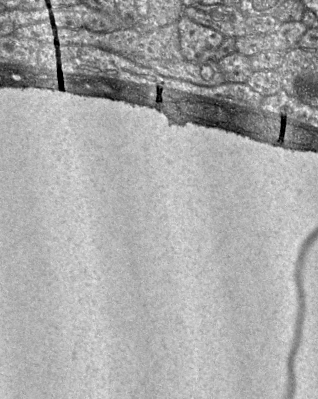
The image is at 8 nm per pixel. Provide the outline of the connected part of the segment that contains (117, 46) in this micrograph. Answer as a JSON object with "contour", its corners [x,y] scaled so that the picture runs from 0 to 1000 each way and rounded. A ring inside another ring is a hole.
{"contour":[[[557,53],[475,78],[447,78],[421,65],[390,65],[343,80],[299,80],[274,70],[179,70],[176,108],[192,113],[292,113],[387,140],[434,140],[456,148],[566,150],[579,145],[566,118],[566,83]]]}

